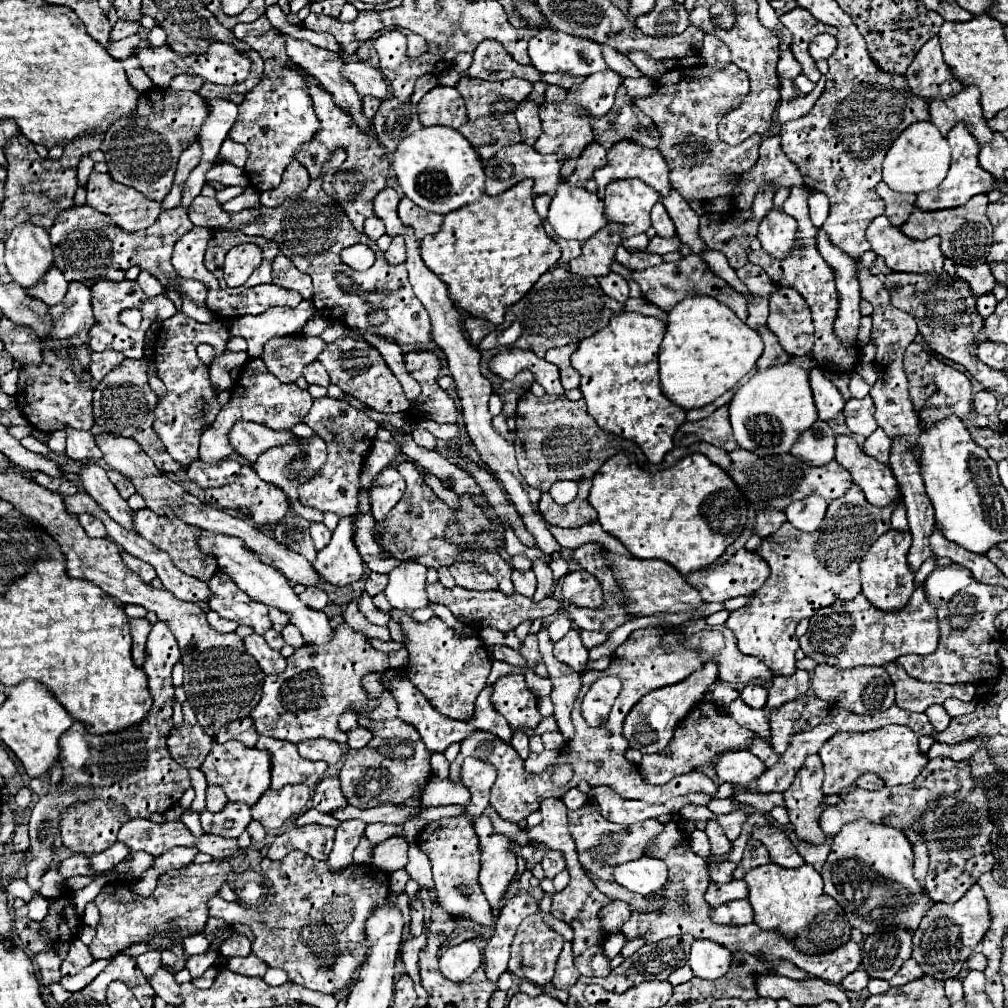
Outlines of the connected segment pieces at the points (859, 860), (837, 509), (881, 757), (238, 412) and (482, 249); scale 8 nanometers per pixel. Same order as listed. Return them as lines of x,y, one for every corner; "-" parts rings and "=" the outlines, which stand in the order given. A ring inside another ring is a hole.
858,820
852,824
846,824
832,842
832,852
822,868
822,878
824,878
824,892
832,896
846,912
846,918
852,928
858,928
864,936
886,928
886,926
898,926
906,928
910,934
918,928
920,920
928,914
932,908
932,898
928,892
918,884
914,878
914,852
912,844
906,838
902,830
894,830
890,826
876,826
870,824
868,820
=
852,486
846,496
840,500
830,502
826,512
826,522
818,532
800,532
790,522
784,522
774,534
762,540
758,546
758,554
768,562
770,576
762,584
762,588
756,592
756,598
730,612
730,618
726,626
736,634
738,650
750,656
758,656
774,676
792,676
796,672
796,650
798,650
798,636
794,634
794,628
800,618
811,618
824,606
834,604
836,600
852,600
860,594
860,562
862,556
870,550
870,546
890,528
890,514
898,504
888,504
884,508
872,506
866,496
860,492
858,486
=
898,724
882,726
874,732
838,732
834,734
818,752
824,764
824,786
822,792
826,796
840,794
844,788
854,784
864,772
878,774
886,786
910,784
928,764
928,758
922,754
918,746
918,736
=
250,358
244,366
242,376
236,380
236,386
232,388
230,401
220,410
214,423
202,434
200,440
200,460
206,462
218,462
222,458
234,458
242,462
242,456
232,448
228,434
236,421
258,422
272,430
292,430
296,424
304,422
308,410
312,406
312,396
308,390
298,388
296,384
282,384
276,380
264,366
260,358
=
522,180
504,194
484,196
478,204
446,214
440,232
426,236
420,246
424,264
448,284
452,302
492,324
502,324
506,310
560,258
558,244
544,232
542,218
534,210
532,186
532,180

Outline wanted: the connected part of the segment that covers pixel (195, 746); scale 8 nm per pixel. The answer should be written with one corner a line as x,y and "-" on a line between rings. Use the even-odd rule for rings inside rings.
182,724
180,728
172,728
168,736
168,748
172,758
184,768
198,768
210,752
212,738
196,724

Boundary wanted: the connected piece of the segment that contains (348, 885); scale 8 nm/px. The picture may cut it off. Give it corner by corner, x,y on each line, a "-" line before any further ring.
298,850
278,862
264,858
260,866
272,880
272,904
266,910
254,910
214,896
208,904
210,916
218,916
226,922
250,922
256,936
252,954
270,968
284,970
290,982
324,994
348,990
370,952
366,920
386,902
388,874
378,872
372,864
352,864
342,872
330,872
326,862
314,860

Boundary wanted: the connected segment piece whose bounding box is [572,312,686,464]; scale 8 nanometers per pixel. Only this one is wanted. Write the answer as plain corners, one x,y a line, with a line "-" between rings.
622,312
612,316
606,328
584,338
572,354
572,366
582,376
580,390
592,418
602,430
636,442
652,464
658,464
664,454
674,448
672,438
686,422
686,412
660,390
658,348
664,330
666,324
658,318

